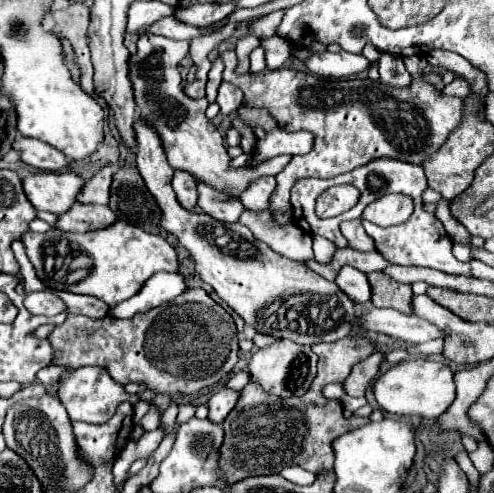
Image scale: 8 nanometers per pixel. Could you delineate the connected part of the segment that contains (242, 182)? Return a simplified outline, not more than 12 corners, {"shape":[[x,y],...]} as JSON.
{"shape":[[138,40],[130,80],[172,168],[240,198],[290,156],[230,168],[208,100],[182,92],[188,40]]}

